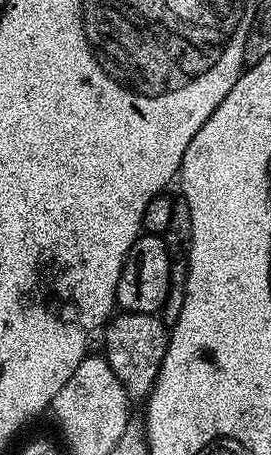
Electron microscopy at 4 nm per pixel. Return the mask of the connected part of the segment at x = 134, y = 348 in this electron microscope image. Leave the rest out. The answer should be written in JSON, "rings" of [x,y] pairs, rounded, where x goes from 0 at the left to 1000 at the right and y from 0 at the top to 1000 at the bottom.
{"rings":[[[454,684],[432,688],[395,710],[376,738],[384,745],[376,778],[406,800],[421,826],[435,826],[439,840],[465,853],[476,877],[535,877],[561,857],[594,796],[609,787],[624,732],[587,692]]]}

